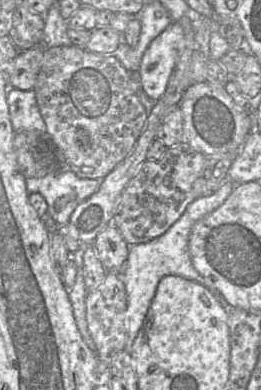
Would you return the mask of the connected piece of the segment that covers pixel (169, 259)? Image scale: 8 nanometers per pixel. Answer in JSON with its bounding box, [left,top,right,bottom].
[122,179,235,354]

